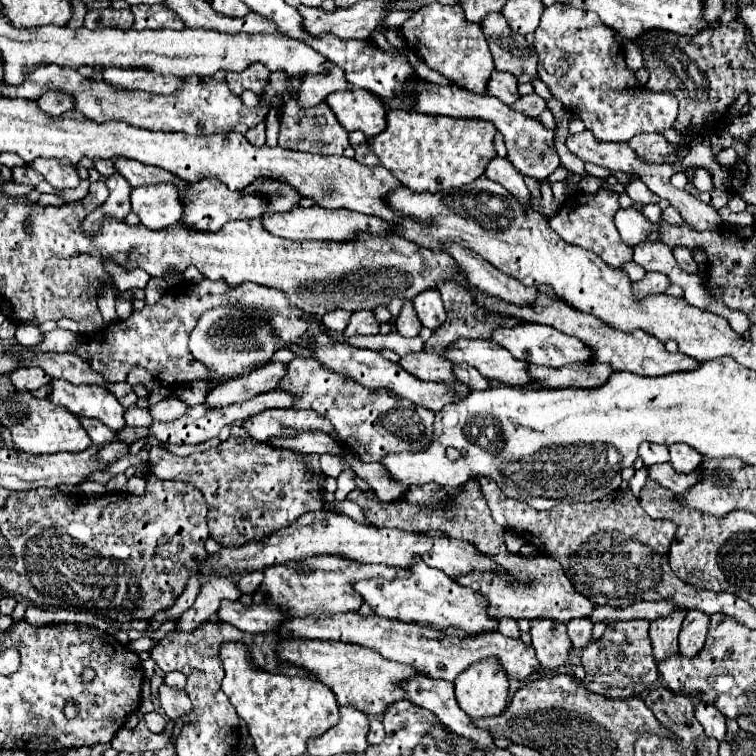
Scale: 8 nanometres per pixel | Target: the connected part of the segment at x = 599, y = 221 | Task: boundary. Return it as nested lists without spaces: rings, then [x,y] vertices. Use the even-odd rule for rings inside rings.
[[[600,189],[598,193],[594,195],[586,195],[586,193],[574,193],[564,205],[562,209],[556,213],[556,217],[550,217],[548,223],[552,229],[556,229],[556,233],[566,241],[566,243],[572,243],[572,245],[578,245],[582,249],[590,249],[590,251],[596,251],[606,263],[614,263],[618,267],[618,261],[628,263],[632,261],[632,247],[628,247],[622,239],[620,239],[620,233],[614,225],[614,215],[616,211],[620,209],[618,205],[618,193],[612,193],[612,191],[606,191],[606,189]]]

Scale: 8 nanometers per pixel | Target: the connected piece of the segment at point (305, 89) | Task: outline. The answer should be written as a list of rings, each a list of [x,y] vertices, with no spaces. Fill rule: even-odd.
[[[328,61],[328,75],[306,75],[302,79],[298,99],[302,107],[314,107],[316,103],[322,103],[330,93],[344,91],[346,87],[348,81],[344,79],[344,71]]]

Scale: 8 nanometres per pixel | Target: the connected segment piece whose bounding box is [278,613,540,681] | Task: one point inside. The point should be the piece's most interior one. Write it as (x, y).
(433, 653)

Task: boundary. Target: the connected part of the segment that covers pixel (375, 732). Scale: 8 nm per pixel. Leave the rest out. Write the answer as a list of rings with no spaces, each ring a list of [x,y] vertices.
[[[378,719],[370,721],[370,733],[368,733],[368,743],[382,743],[384,739],[384,725]]]

